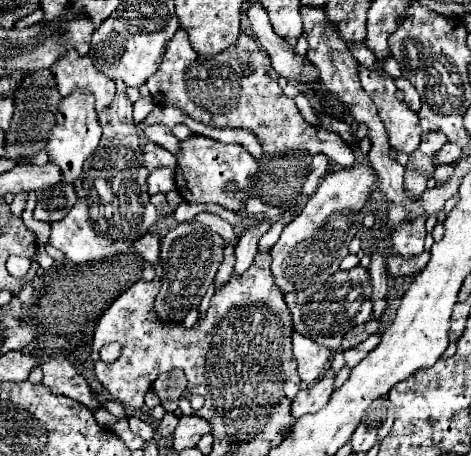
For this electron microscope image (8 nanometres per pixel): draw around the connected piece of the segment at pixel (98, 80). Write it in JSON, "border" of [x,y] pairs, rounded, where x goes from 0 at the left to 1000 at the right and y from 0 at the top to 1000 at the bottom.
{"border":[[[149,110],[136,127],[127,127],[110,145],[110,158],[119,158],[119,180],[132,215],[153,206],[157,197],[191,202],[204,219],[208,250],[225,241],[229,228],[238,228],[242,219],[246,206],[242,175],[217,167],[187,123],[166,123],[166,114]]]}

